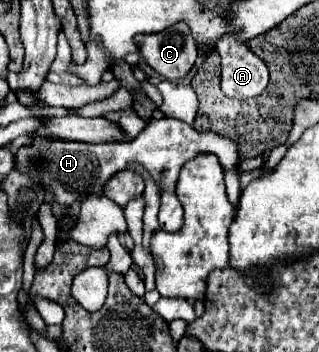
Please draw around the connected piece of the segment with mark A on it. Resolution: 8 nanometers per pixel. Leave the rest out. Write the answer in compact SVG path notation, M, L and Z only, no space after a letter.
M226 35L218 39L216 51L222 57L222 91L232 99L258 97L268 85L268 67L242 41Z

